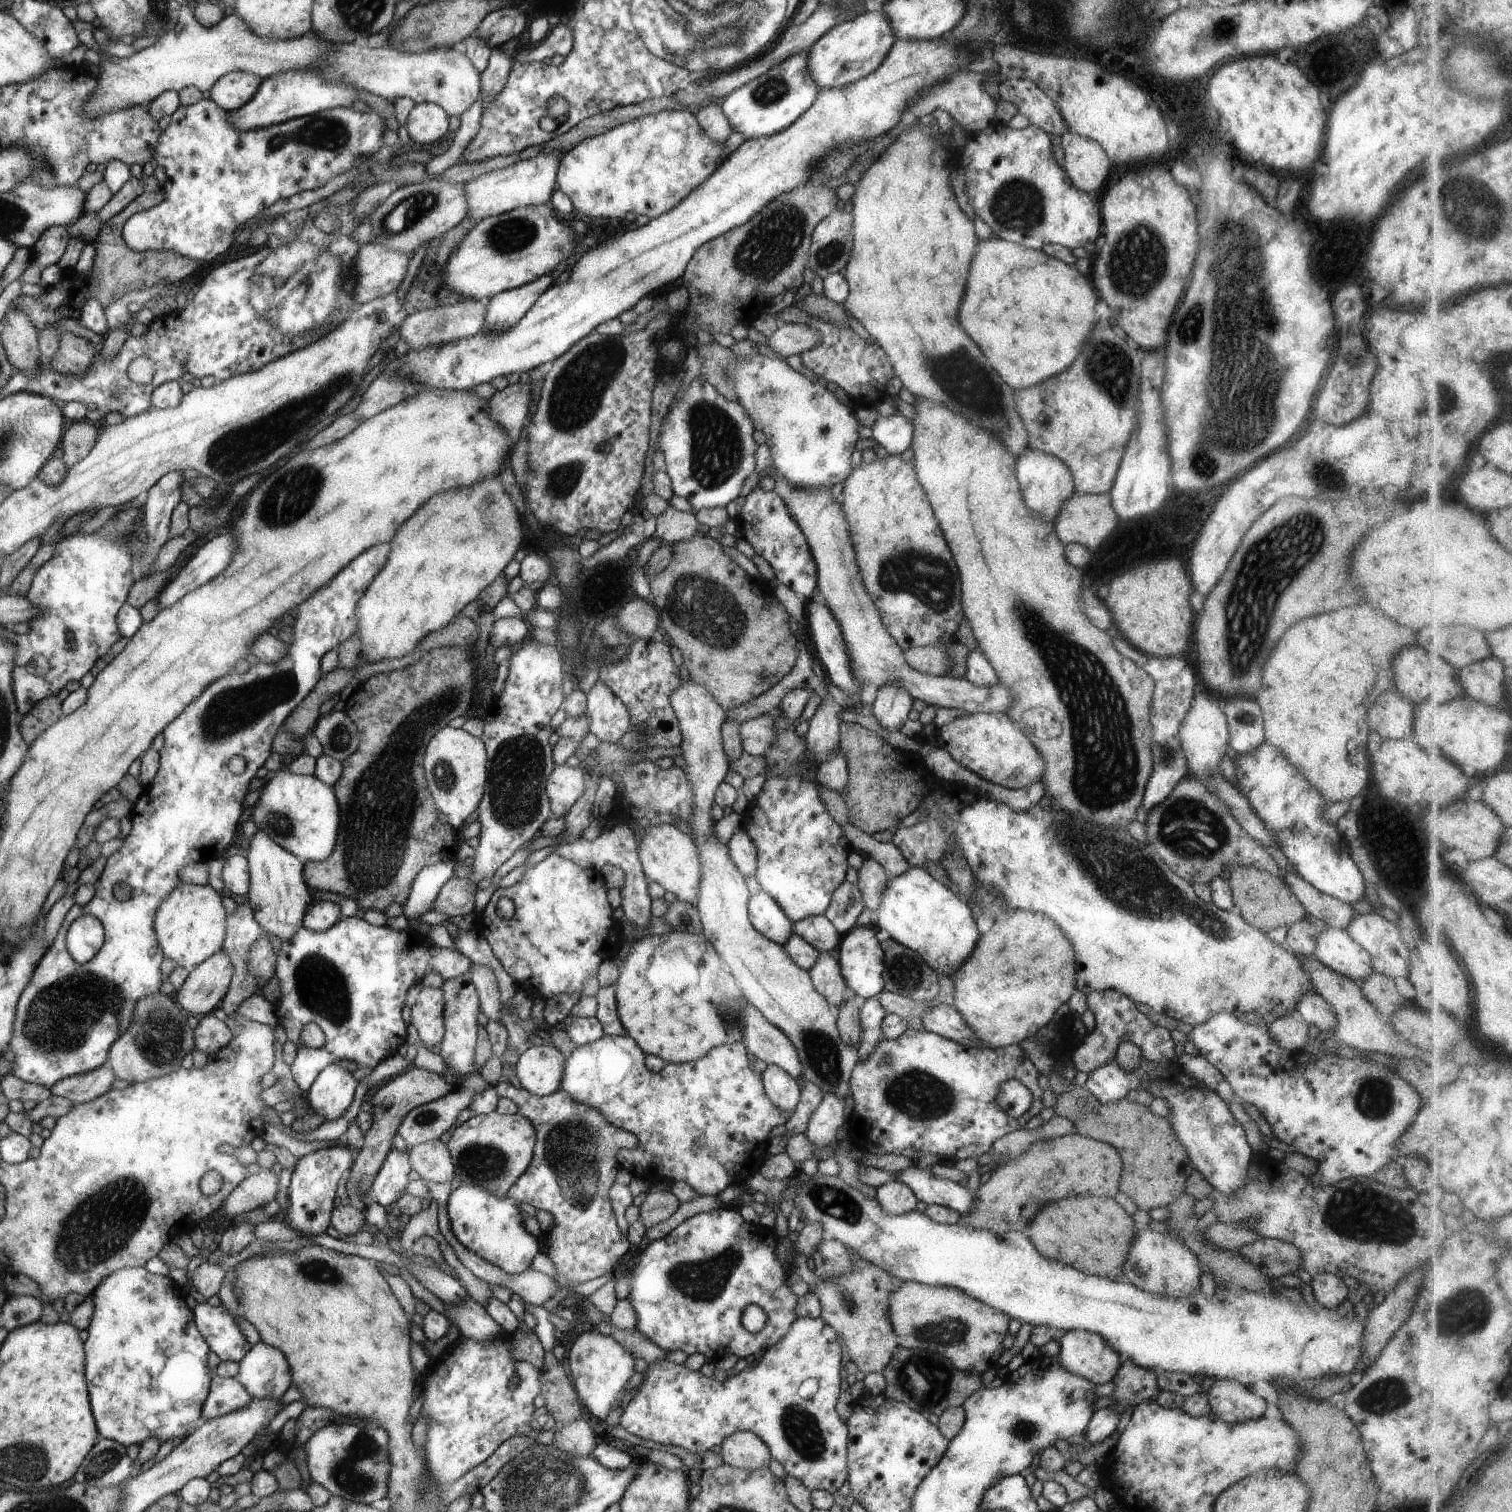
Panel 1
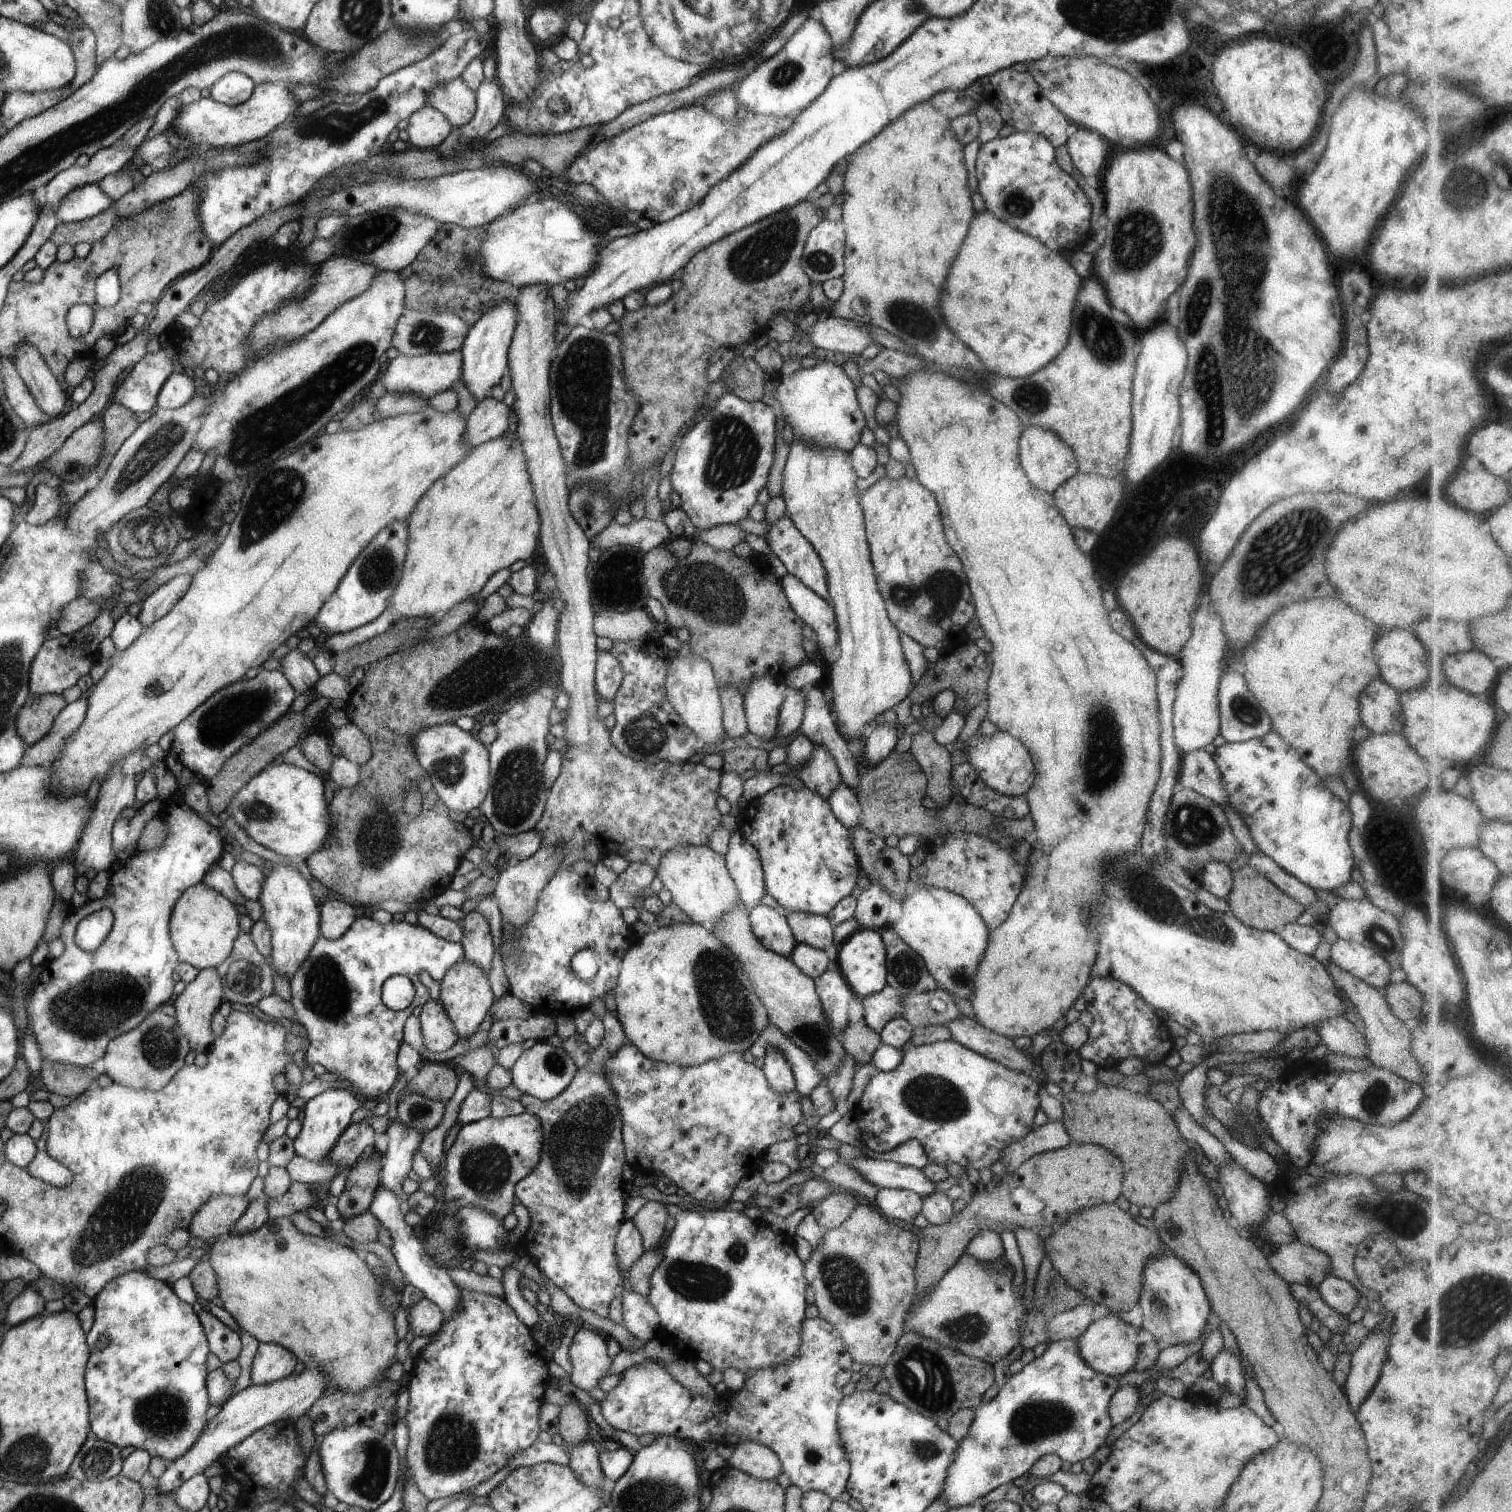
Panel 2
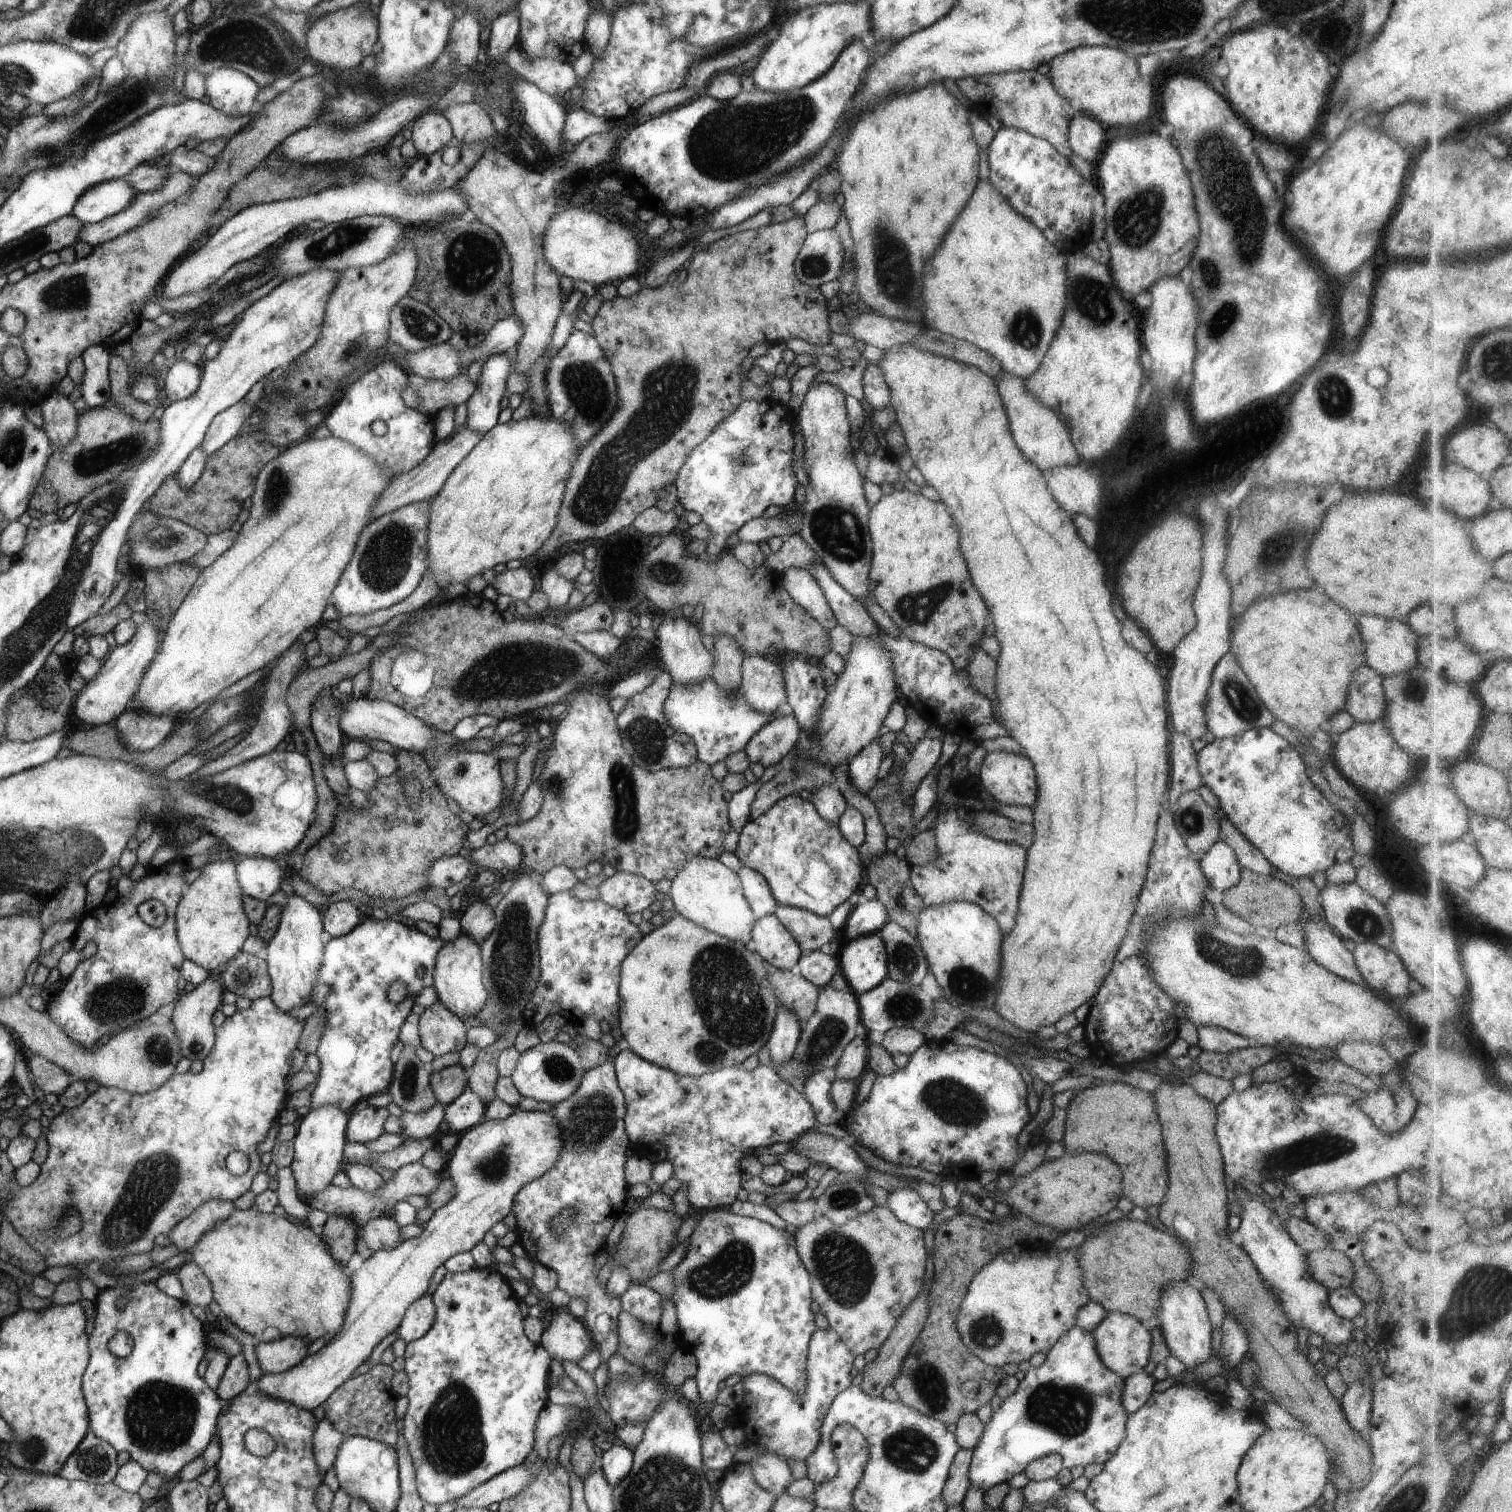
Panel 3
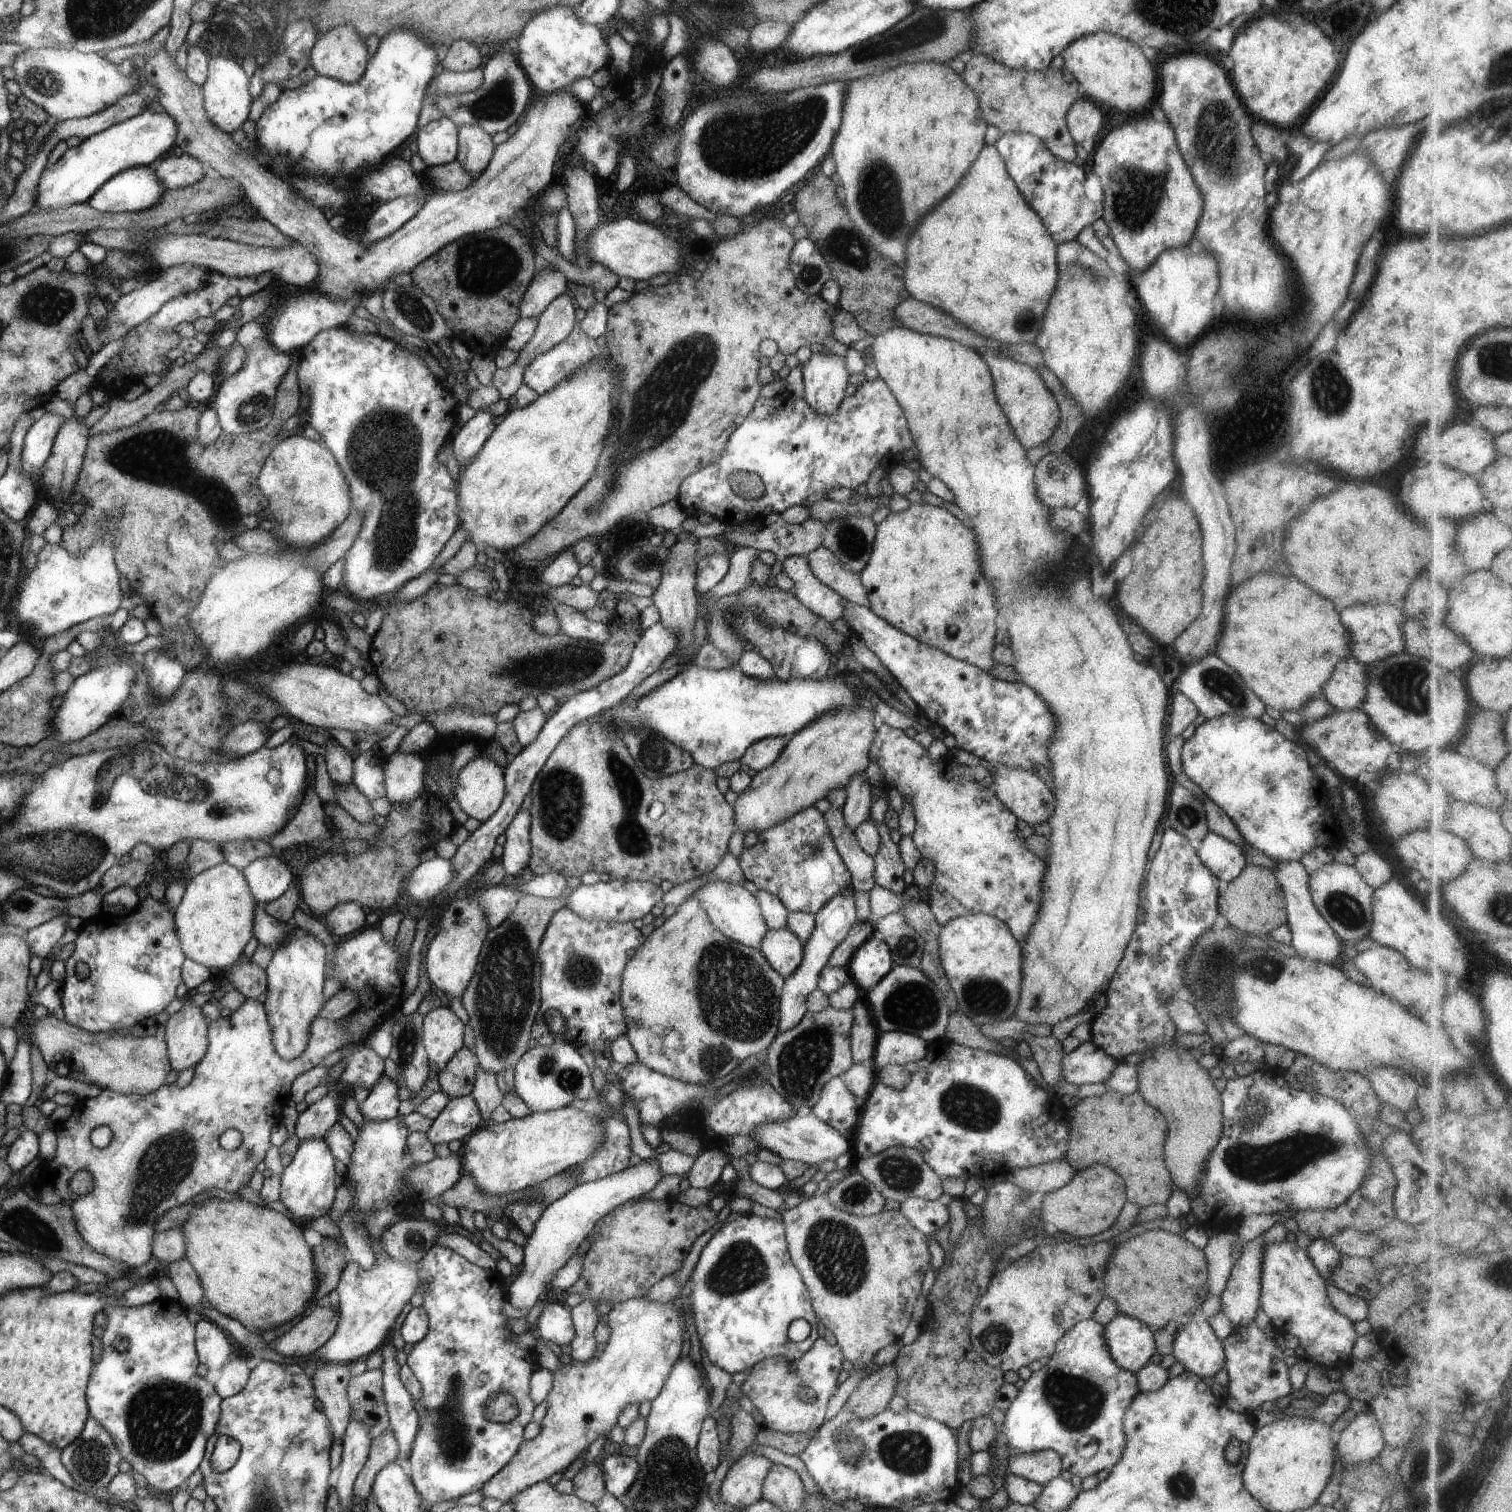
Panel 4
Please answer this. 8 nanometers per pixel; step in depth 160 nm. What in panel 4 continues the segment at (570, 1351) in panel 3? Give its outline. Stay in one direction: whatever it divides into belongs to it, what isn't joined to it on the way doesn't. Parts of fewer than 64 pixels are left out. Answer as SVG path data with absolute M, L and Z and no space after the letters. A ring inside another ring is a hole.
M558 1302L546 1303L537 1318L533 1331L542 1344L546 1344L546 1341L550 1342L550 1340L557 1345L569 1344L576 1336L571 1310Z

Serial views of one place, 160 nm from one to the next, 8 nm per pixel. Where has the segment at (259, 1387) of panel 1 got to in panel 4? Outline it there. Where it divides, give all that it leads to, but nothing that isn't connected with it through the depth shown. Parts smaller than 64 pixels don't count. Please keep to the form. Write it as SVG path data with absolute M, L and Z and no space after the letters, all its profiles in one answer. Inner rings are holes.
M315 1306L296 1321L288 1332L270 1342L269 1346L283 1356L310 1356L334 1336L340 1320L340 1310Z

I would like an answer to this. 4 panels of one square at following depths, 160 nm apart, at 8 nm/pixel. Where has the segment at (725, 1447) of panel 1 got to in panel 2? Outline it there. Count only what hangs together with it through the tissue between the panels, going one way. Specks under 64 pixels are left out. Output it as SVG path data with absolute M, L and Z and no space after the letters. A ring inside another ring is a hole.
M752 1441L739 1442L733 1447L733 1454L727 1460L734 1467L758 1480L774 1481L783 1474L778 1455L767 1446Z

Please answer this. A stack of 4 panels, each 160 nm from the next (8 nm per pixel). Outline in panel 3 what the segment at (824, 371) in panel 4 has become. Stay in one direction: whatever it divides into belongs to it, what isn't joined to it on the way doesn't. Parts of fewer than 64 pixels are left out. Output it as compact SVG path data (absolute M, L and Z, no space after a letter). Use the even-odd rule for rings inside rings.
M823 382L817 384L811 384L809 386L808 392L806 392L804 401L802 403L801 409L798 415L798 422L800 422L800 432L802 432L802 438L804 438L803 444L803 458L804 458L804 468L807 472L809 479L809 487L806 488L806 498L804 514L802 517L802 528L798 533L806 544L809 544L820 556L825 567L832 573L834 580L840 583L842 588L845 588L852 596L855 596L859 601L862 601L864 606L865 602L870 599L873 600L873 594L869 589L869 572L871 567L871 556L873 555L873 542L871 541L871 534L869 529L869 516L870 507L866 503L866 498L864 497L864 488L862 484L864 480L862 479L858 468L854 463L854 449L851 448L850 444L850 422L848 421L848 416L846 415L846 403L845 403L845 392L837 385L831 384L830 382Z

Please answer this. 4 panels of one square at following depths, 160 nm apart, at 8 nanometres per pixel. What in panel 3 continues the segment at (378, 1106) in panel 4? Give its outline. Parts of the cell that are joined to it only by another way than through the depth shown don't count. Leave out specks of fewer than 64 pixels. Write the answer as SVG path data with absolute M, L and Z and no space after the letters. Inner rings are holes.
M366 1106L362 1110L354 1110L350 1113L346 1142L348 1144L366 1144L377 1140L384 1132L384 1120L390 1112L385 1108Z

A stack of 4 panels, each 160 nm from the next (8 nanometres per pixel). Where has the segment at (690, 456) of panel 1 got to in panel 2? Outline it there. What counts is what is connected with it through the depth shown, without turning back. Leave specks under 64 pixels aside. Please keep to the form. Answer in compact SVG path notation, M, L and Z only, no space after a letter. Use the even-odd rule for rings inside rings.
M726 393L724 396L718 398L718 400L713 401L709 408L702 409L702 420L696 423L682 438L675 442L676 456L674 456L674 466L672 472L670 472L670 482L672 488L676 490L682 500L680 508L686 512L697 529L705 531L706 529L717 527L718 525L736 525L740 520L749 517L748 511L756 504L756 498L758 498L760 490L766 487L770 468L772 468L772 464L774 464L774 452L776 452L776 448L780 446L780 443L776 440L776 417L773 407L761 400L748 402L741 399L738 395Z

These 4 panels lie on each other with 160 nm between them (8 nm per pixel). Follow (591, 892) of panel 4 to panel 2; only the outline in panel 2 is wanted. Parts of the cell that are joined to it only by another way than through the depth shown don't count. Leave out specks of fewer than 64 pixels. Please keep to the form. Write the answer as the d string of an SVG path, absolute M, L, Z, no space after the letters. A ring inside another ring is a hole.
M630 863L608 887L609 899L615 902L620 910L630 906L642 907L646 897L640 892L650 887L656 877L656 872L650 865Z

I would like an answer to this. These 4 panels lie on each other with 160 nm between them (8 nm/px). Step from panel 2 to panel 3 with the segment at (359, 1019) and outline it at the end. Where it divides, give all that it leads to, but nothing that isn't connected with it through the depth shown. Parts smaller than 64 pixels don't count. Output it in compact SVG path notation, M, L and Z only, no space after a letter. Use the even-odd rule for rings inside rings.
M374 918L362 920L357 929L340 938L333 938L326 944L326 954L322 958L317 975L318 983L322 984L318 986L318 992L328 992L324 998L318 998L320 1005L316 1010L316 1014L320 1012L324 1016L322 1038L315 1053L320 1058L321 1070L318 1084L311 1093L310 1108L336 1104L340 1110L351 1113L360 1101L370 1099L374 1094L389 1092L389 1086L393 1084L394 1079L394 1064L390 1053L399 1040L399 1033L406 1018L416 1004L414 998L422 992L422 988L433 987L434 966L437 965L437 956L442 946L445 946L445 942L440 937L430 938L416 927L405 926L392 920L378 921ZM418 968L424 970L422 978L418 976ZM392 982L402 982L408 988L408 996L400 1004L388 1000L386 992Z

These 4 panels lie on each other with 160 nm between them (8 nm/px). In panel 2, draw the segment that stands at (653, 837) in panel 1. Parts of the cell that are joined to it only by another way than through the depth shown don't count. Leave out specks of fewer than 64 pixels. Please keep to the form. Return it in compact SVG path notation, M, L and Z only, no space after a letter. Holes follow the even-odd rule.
M686 845L675 847L664 857L656 870L663 886L670 890L673 903L690 918L692 923L712 931L723 915L739 904L739 894L730 876L725 858L707 846Z

